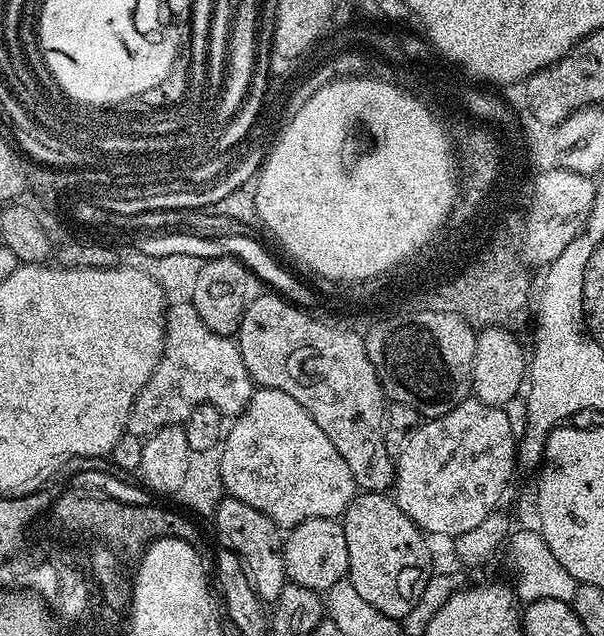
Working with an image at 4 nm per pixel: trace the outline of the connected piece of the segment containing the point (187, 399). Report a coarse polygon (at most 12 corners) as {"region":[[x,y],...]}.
{"region":[[189,300],[165,312],[163,353],[128,427],[186,423],[251,400],[238,345]]}

